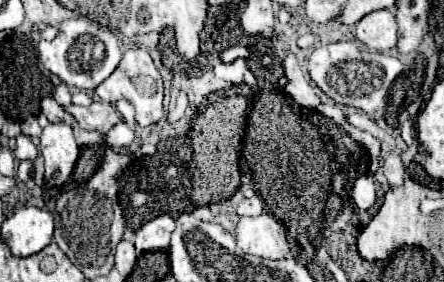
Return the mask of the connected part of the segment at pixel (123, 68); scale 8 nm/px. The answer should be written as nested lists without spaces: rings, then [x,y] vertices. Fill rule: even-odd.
[[[129,48],[123,54],[123,60],[117,66],[117,70],[101,86],[97,86],[95,94],[107,102],[115,102],[119,98],[131,100],[131,104],[135,106],[135,120],[139,126],[155,126],[163,120],[163,80],[149,52],[143,48]]]

